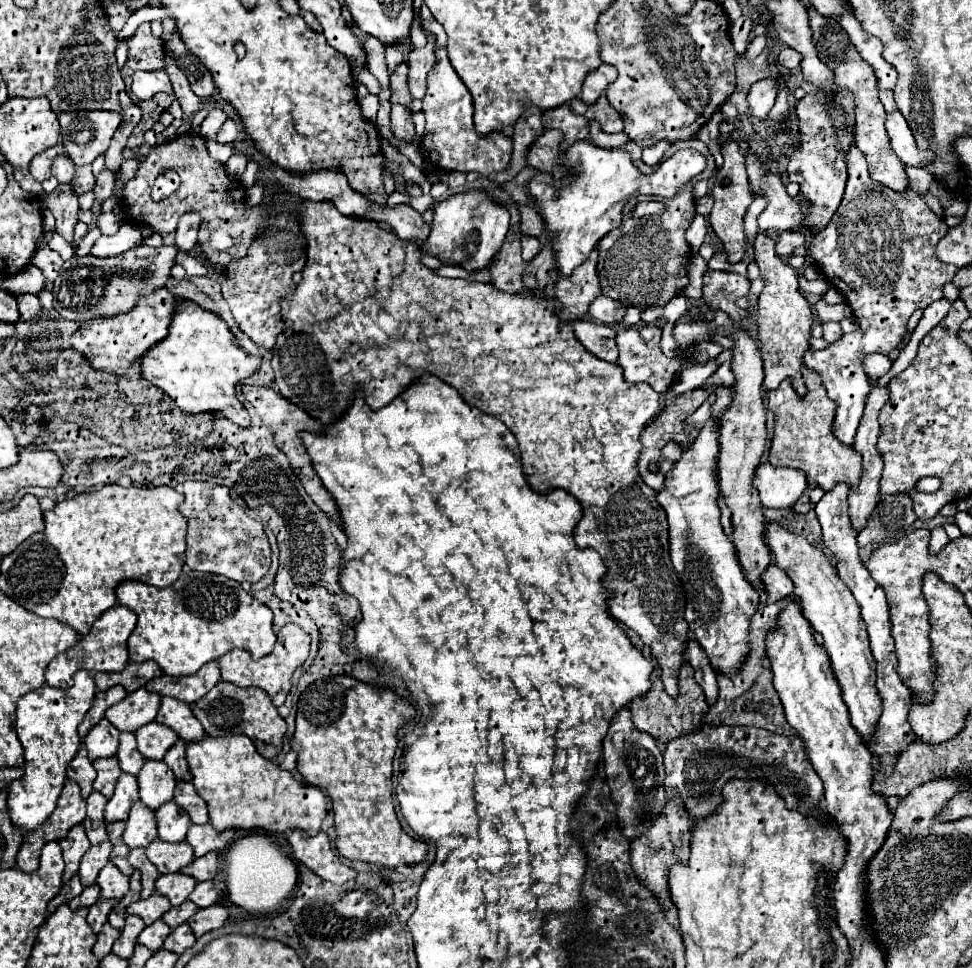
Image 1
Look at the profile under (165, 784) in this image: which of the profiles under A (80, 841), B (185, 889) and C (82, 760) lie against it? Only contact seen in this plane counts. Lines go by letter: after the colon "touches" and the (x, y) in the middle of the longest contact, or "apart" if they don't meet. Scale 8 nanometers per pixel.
A: apart
B: apart
C: apart

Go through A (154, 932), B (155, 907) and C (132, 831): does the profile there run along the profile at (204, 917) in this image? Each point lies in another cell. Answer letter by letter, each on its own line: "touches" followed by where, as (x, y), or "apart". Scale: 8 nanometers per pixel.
A: apart
B: apart
C: apart

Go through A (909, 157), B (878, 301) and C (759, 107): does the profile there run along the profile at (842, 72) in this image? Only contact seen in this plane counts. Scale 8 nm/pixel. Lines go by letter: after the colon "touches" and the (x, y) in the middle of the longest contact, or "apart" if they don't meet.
A: touches (889, 140)
B: touches (872, 178)
C: apart

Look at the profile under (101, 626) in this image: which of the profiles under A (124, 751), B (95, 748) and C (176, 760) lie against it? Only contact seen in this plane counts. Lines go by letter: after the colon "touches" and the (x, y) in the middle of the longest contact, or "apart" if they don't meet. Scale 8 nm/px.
A: apart
B: apart
C: apart

